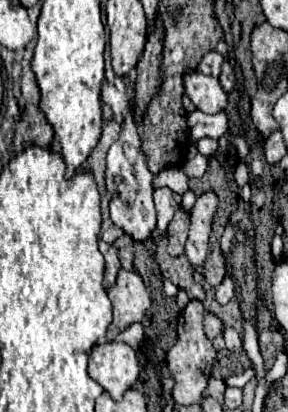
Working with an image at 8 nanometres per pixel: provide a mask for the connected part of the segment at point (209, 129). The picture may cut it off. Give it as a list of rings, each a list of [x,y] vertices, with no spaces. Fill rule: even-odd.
[[[192,111],[188,113],[186,119],[188,125],[188,135],[192,139],[192,143],[196,143],[202,137],[210,137],[210,139],[220,139],[226,129],[228,129],[228,117],[224,113],[204,113],[204,111]]]

